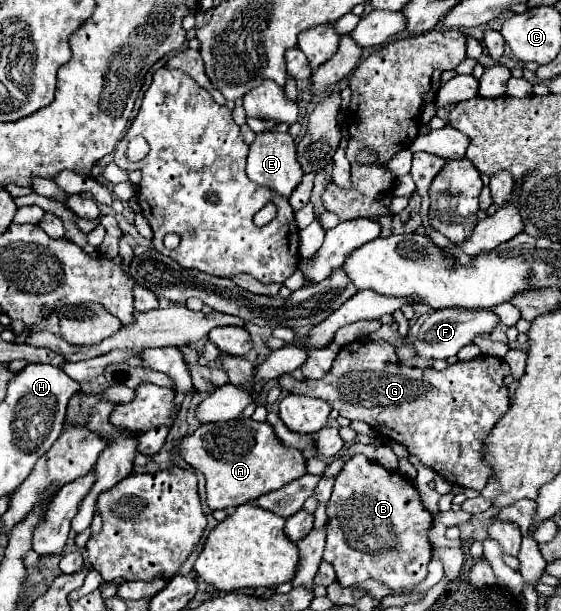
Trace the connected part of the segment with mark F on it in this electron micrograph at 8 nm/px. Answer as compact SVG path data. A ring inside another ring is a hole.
M443 309L433 311L429 319L421 325L419 335L415 339L417 353L427 359L447 359L459 353L461 347L473 343L475 337L483 333L491 333L501 323L499 315L491 309Z

